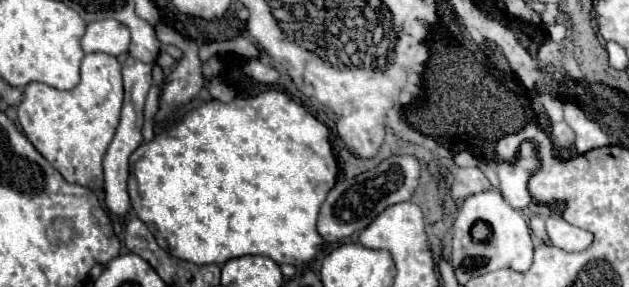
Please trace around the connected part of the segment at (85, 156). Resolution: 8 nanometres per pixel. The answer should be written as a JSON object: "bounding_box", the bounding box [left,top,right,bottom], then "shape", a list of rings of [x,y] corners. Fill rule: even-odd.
{"bounding_box":[17,53,123,191],"shape":[[[87,53],[81,63],[81,81],[71,91],[59,91],[43,83],[29,83],[23,89],[23,103],[17,107],[17,119],[27,135],[27,139],[33,143],[33,147],[63,175],[67,183],[79,183],[83,187],[89,187],[91,191],[103,189],[103,155],[115,135],[115,129],[119,125],[121,115],[121,103],[123,103],[123,83],[121,83],[121,65],[117,57],[107,53]]]}

